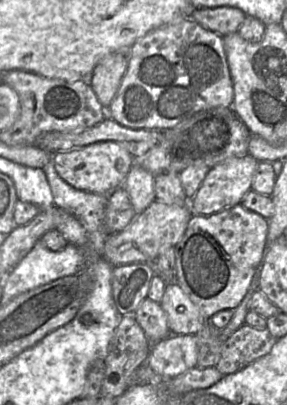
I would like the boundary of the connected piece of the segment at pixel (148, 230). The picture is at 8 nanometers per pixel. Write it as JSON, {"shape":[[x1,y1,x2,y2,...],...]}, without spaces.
{"shape":[[156,199,125,229,107,236,102,257,112,267,156,261,161,253,170,247,175,247,181,240,192,215,190,204,185,206,168,205]]}

